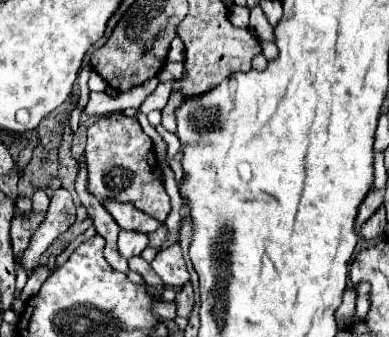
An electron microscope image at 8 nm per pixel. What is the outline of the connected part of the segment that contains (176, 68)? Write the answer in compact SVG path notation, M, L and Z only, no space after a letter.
M167 62L161 69L161 77L159 79L163 79L163 81L177 81L177 79L181 79L182 73L182 62Z

